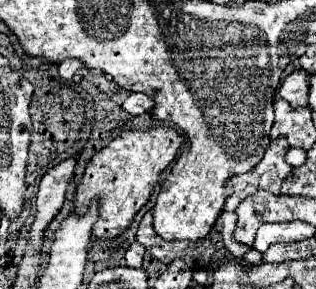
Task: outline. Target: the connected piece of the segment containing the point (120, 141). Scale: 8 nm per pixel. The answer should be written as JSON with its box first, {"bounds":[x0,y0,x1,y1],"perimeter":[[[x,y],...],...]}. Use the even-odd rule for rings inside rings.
{"bounds":[75,126,185,240],"perimeter":[[[159,126],[151,130],[123,132],[91,158],[75,192],[75,210],[83,212],[89,200],[101,198],[99,216],[93,224],[95,238],[111,240],[133,222],[137,210],[141,210],[141,206],[149,200],[159,180],[159,174],[177,158],[181,148],[185,148],[185,140],[179,134],[179,130],[171,126]]]}

